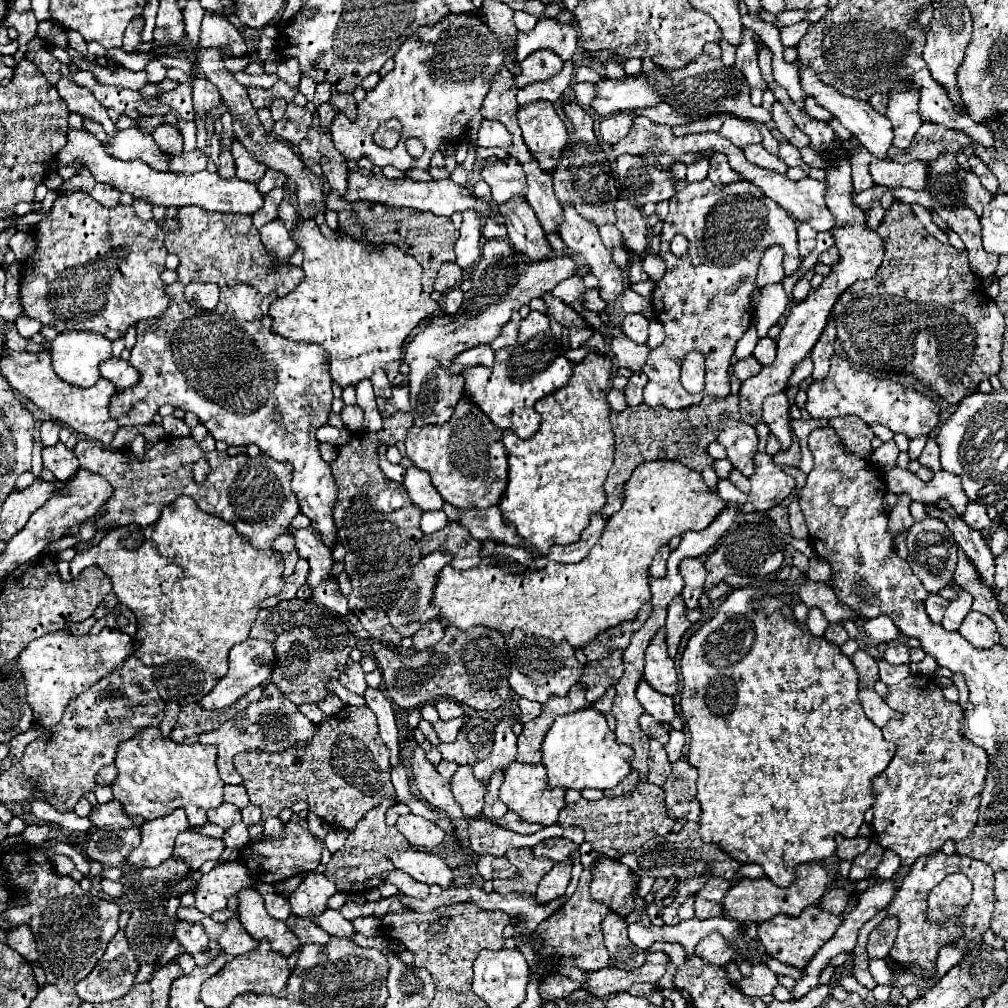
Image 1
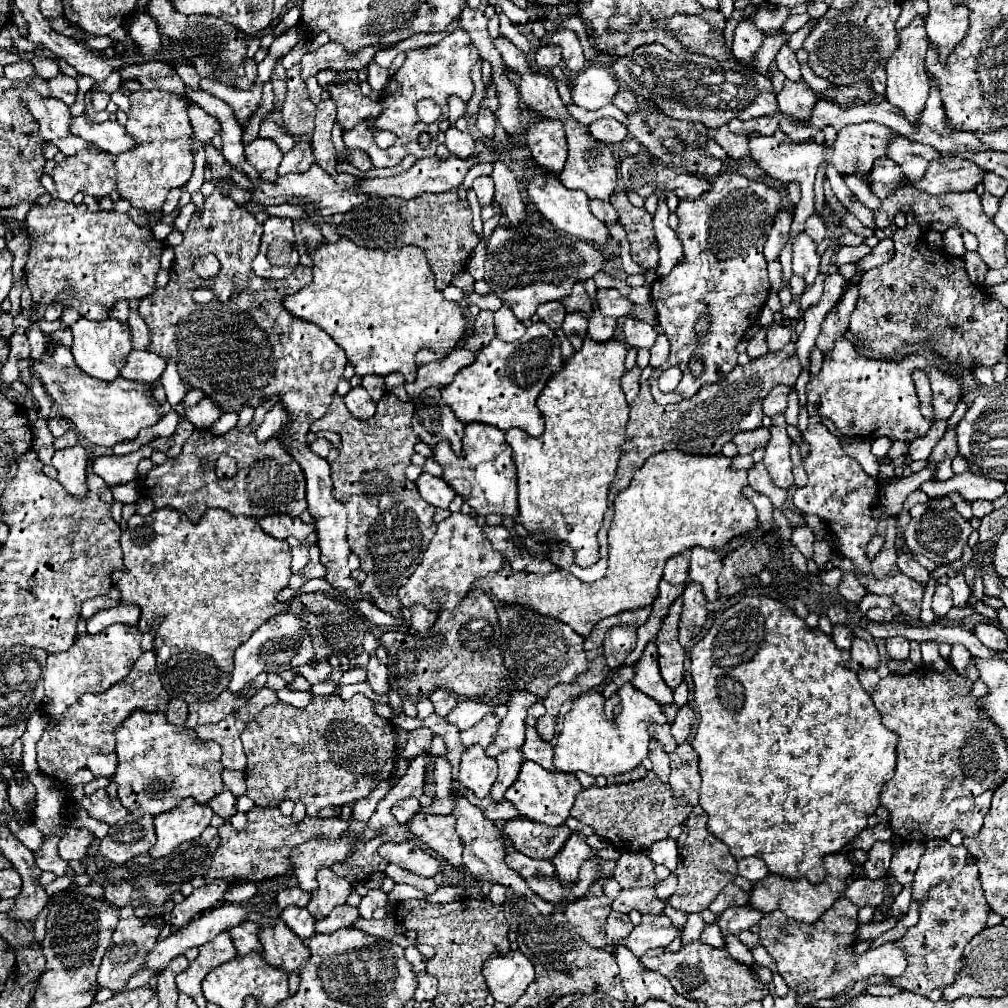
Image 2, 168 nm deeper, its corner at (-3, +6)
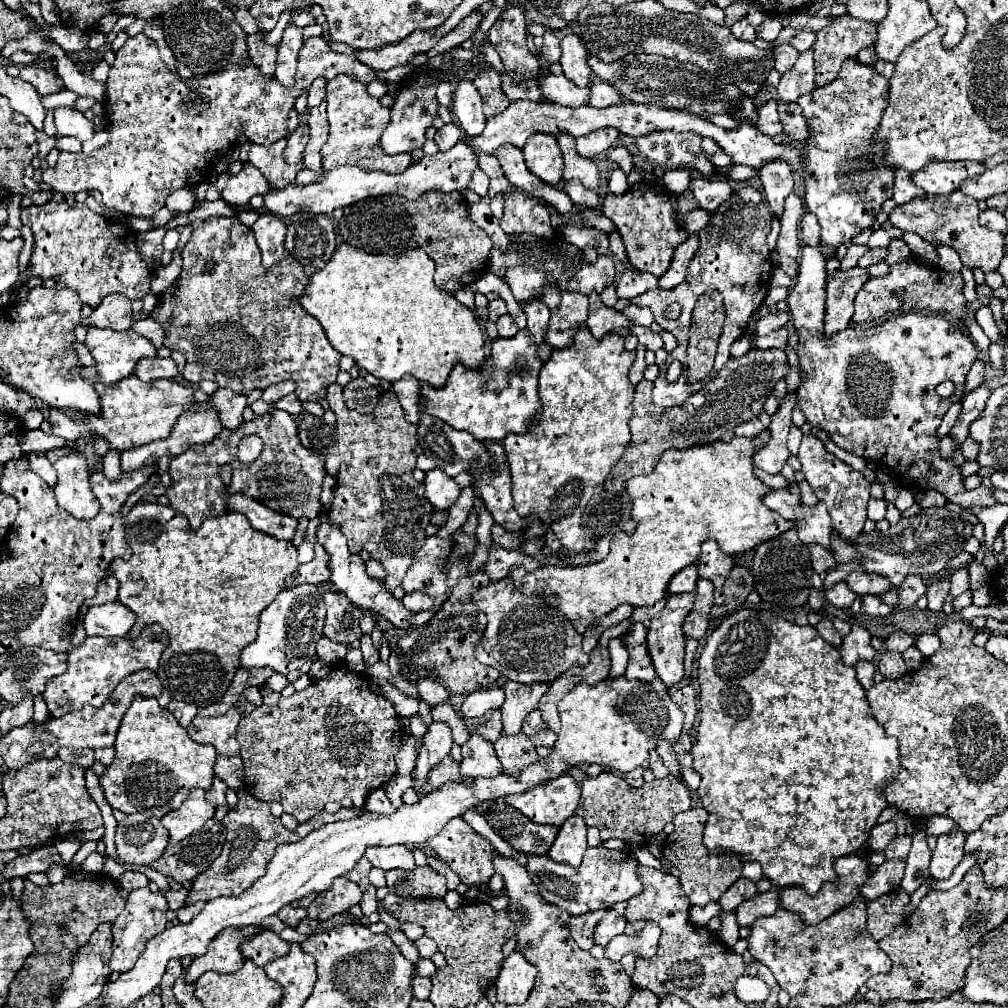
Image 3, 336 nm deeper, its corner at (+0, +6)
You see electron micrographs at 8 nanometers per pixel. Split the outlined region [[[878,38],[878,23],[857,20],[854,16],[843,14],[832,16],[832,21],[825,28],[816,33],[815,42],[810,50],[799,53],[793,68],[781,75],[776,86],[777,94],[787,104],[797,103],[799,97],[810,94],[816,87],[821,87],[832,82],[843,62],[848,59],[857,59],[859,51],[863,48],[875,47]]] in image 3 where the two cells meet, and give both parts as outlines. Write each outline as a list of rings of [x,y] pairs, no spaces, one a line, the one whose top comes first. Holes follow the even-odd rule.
[[[843,14],[832,16],[832,21],[825,28],[816,33],[815,42],[811,45],[813,50],[814,67],[816,70],[815,85],[821,87],[832,82],[843,62],[848,59],[857,59],[859,51],[863,48],[875,47],[878,38],[878,23],[857,20],[854,16]]]
[[[813,50],[799,53],[793,68],[781,75],[776,86],[777,94],[787,104],[797,103],[799,97],[815,90],[816,70],[814,67]]]

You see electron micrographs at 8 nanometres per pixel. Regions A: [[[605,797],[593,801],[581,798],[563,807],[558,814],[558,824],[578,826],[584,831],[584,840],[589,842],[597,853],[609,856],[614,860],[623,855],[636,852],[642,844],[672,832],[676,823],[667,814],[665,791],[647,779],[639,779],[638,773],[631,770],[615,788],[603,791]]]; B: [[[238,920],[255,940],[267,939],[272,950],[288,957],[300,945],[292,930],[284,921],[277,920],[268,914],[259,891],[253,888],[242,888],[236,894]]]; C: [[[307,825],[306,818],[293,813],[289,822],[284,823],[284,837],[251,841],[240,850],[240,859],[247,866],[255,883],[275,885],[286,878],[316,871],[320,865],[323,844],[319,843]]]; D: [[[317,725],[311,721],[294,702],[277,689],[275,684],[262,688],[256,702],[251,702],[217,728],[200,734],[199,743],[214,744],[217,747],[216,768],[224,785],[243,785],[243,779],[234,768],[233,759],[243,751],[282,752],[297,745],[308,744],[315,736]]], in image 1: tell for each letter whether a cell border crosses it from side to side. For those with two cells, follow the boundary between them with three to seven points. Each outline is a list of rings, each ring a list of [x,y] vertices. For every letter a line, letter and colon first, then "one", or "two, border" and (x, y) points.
A: two, border (640, 779), (630, 791), (605, 797)
B: one
C: one
D: one

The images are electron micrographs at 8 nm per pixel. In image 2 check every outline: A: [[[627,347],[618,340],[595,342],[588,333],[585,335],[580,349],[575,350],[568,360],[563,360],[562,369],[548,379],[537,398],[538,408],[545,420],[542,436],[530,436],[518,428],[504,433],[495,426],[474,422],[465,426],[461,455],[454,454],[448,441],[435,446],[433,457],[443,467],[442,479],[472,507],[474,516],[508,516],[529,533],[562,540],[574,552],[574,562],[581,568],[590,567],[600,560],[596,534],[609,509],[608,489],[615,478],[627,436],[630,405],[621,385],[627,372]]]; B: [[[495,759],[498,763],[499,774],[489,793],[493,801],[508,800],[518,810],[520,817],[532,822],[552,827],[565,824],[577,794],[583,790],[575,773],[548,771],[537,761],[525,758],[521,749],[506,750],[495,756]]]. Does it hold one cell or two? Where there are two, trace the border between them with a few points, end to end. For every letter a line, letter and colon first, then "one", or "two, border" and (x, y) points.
A: two, border (505, 433), (504, 438), (511, 450), (511, 458), (516, 474), (518, 511), (516, 521)
B: two, border (526, 758), (521, 763), (516, 779), (505, 790), (504, 798)

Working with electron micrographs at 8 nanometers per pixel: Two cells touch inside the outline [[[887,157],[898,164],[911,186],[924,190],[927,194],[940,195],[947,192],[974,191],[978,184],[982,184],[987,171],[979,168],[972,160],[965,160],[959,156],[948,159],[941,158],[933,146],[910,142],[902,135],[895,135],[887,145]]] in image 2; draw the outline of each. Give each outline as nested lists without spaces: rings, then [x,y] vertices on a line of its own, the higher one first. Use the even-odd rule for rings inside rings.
[[[895,135],[887,145],[887,157],[898,164],[910,182],[919,182],[924,179],[930,164],[941,159],[941,154],[933,146],[910,142],[902,135]]]
[[[955,156],[933,161],[924,179],[910,184],[933,195],[967,192],[976,190],[978,184],[982,184],[985,174],[987,174],[985,168],[979,168],[972,160]]]

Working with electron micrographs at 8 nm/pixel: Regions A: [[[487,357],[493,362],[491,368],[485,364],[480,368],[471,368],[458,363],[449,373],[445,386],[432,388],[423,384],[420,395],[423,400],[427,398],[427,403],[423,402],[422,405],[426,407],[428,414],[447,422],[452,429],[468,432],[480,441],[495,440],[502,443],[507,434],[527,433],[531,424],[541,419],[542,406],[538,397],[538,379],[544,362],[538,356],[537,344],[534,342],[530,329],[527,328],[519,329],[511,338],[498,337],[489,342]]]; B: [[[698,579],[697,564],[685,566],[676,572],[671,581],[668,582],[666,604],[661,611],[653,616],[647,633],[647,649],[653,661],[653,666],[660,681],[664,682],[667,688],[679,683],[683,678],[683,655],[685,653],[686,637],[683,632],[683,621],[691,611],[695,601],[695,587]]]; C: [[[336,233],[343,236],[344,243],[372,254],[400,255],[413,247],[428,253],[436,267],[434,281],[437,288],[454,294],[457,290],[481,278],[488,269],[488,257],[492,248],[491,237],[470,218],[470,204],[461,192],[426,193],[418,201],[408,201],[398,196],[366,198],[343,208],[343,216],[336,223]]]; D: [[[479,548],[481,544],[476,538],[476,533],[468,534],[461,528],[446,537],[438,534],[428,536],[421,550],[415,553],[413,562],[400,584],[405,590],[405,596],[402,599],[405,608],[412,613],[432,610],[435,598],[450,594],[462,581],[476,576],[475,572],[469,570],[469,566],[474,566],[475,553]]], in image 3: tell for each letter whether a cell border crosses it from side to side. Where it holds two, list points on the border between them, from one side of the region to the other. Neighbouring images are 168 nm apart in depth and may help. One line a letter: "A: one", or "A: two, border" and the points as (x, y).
A: one
B: two, border (694, 591), (680, 593), (667, 594)
C: one
D: two, border (405, 594), (419, 591), (433, 599)

